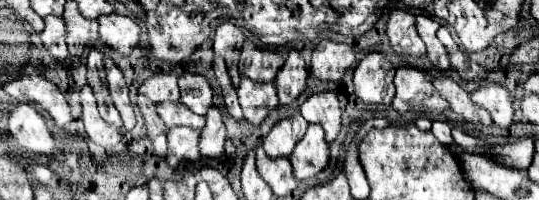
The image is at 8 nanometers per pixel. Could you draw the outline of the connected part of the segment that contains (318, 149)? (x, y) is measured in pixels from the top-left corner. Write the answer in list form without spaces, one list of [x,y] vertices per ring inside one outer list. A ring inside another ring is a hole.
[[[309,123],[305,137],[295,145],[289,159],[297,179],[309,179],[317,175],[329,161],[329,145],[323,129],[315,123]]]

